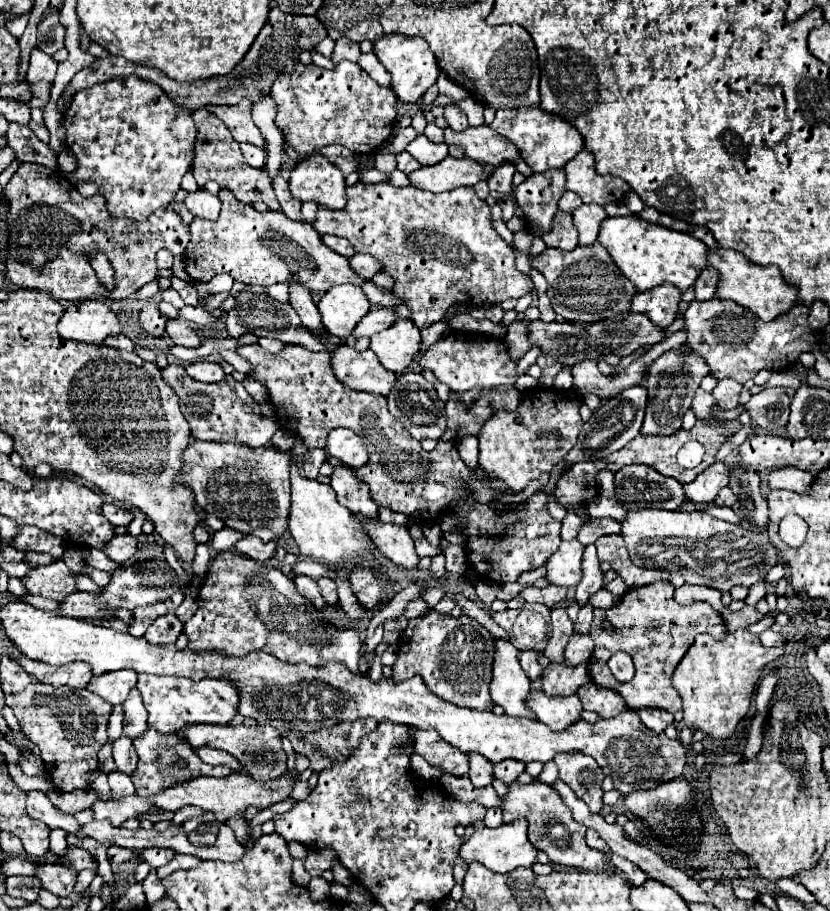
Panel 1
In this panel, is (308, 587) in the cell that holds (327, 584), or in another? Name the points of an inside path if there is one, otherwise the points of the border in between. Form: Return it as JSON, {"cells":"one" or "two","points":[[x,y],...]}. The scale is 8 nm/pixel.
{"cells":"two","points":[[317,581],[317,584],[319,585],[321,594],[323,595],[323,598],[325,599],[327,606]]}

